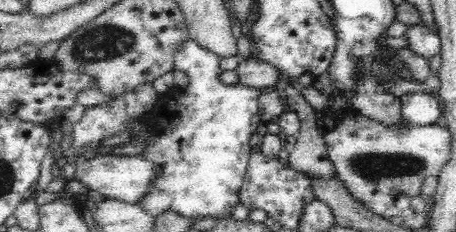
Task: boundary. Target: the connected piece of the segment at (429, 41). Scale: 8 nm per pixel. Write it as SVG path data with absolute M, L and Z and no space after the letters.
M422 25L407 26L405 33L399 38L400 43L415 56L429 60L440 55L440 38L437 33L429 31Z

